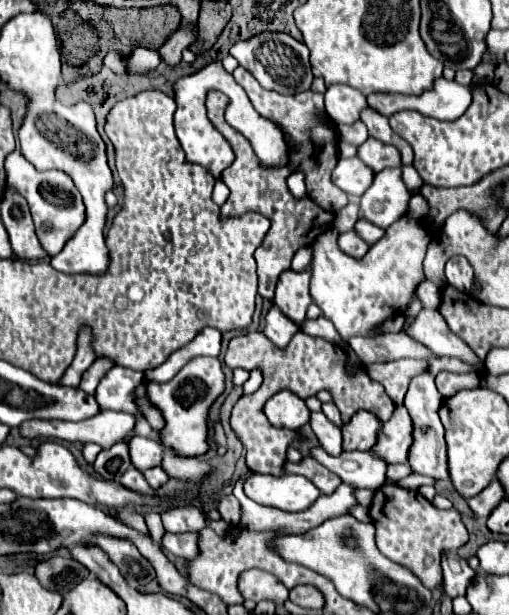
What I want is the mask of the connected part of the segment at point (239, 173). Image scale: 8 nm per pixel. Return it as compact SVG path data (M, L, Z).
M210 91L210 93L208 93L208 99L206 99L208 119L210 119L212 125L224 135L224 139L232 145L232 151L234 151L234 155L236 155L234 163L232 163L228 169L222 171L222 181L224 181L226 187L230 189L230 197L228 197L228 201L222 205L222 215L232 217L232 215L242 215L242 213L246 213L246 211L258 211L258 213L262 213L262 215L266 215L266 217L270 219L270 229L268 229L266 237L264 237L264 241L262 241L262 245L258 247L258 253L256 253L254 257L256 257L256 263L258 263L258 293L260 293L264 299L272 300L274 298L278 277L280 277L282 271L290 269L290 261L292 261L294 253L296 253L300 247L312 243L312 241L304 241L304 239L306 239L306 235L316 227L318 215L324 215L324 227L330 223L328 217L332 217L332 215L326 215L326 211L324 211L322 207L318 207L310 197L296 199L296 197L290 193L290 189L288 189L288 185L286 185L286 179L288 179L288 175L292 173L290 163L284 165L284 167L264 167L264 165L260 165L260 161L258 161L256 153L252 151L250 143L248 143L240 133L232 131L232 127L224 121L224 109L228 107L228 103L230 103L230 99L228 99L224 93L218 93L218 91Z

